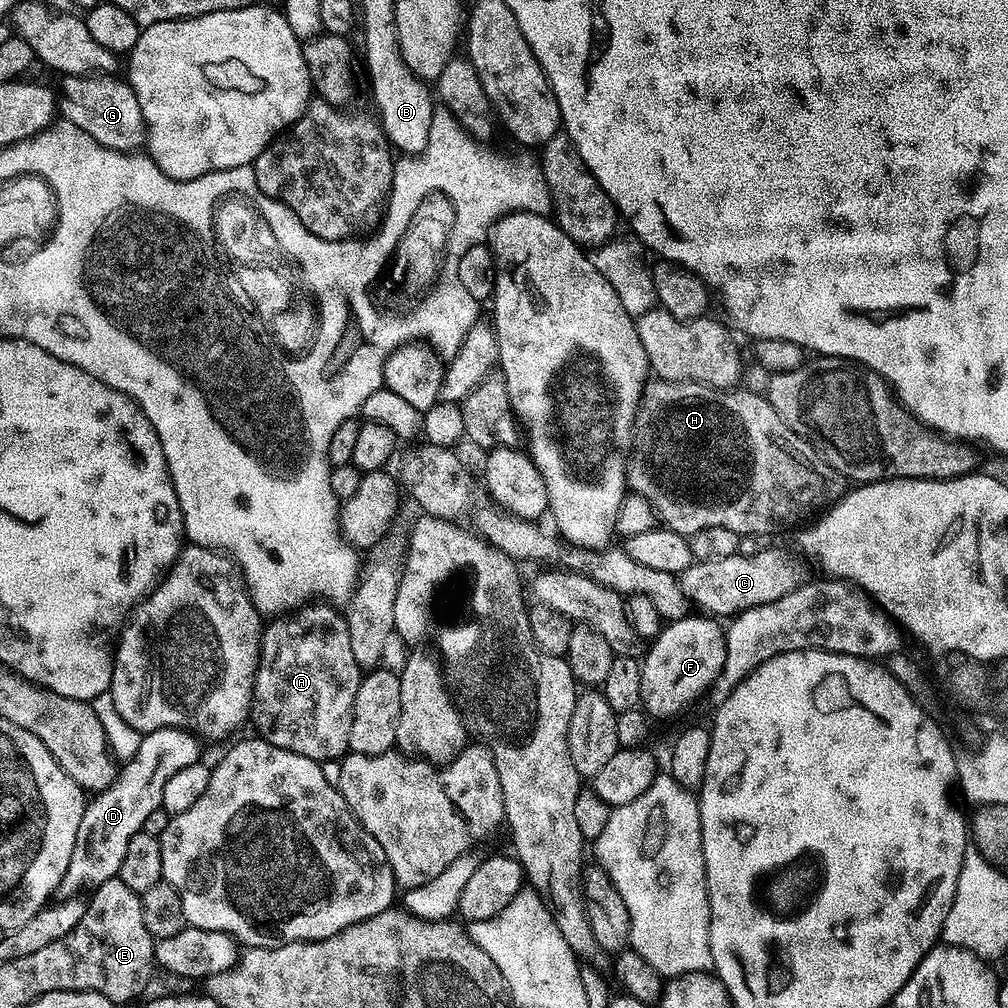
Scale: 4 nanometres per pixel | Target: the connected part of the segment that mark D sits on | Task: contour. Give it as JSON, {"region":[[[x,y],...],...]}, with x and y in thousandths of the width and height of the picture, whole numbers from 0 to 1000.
{"region":[[[158,722],[146,727],[140,733],[137,748],[122,755],[111,777],[84,797],[81,815],[77,815],[77,831],[73,831],[73,843],[69,847],[69,859],[65,859],[65,867],[62,867],[62,875],[56,880],[56,889],[61,894],[78,890],[94,883],[101,875],[118,870],[129,831],[141,824],[145,811],[159,802],[161,784],[169,768],[199,753],[197,737],[199,735],[191,727],[181,722]]]}

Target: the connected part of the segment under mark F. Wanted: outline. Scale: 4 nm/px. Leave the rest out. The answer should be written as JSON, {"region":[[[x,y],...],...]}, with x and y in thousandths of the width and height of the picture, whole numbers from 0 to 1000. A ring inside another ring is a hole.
{"region":[[[684,609],[656,622],[655,630],[644,638],[647,640],[644,641],[643,648],[637,651],[635,661],[637,665],[637,688],[635,693],[644,711],[667,710],[670,706],[677,705],[682,698],[688,697],[697,687],[699,689],[705,684],[720,657],[719,624],[716,622],[715,616],[710,613],[703,613],[698,609],[692,610],[694,611]]]}

